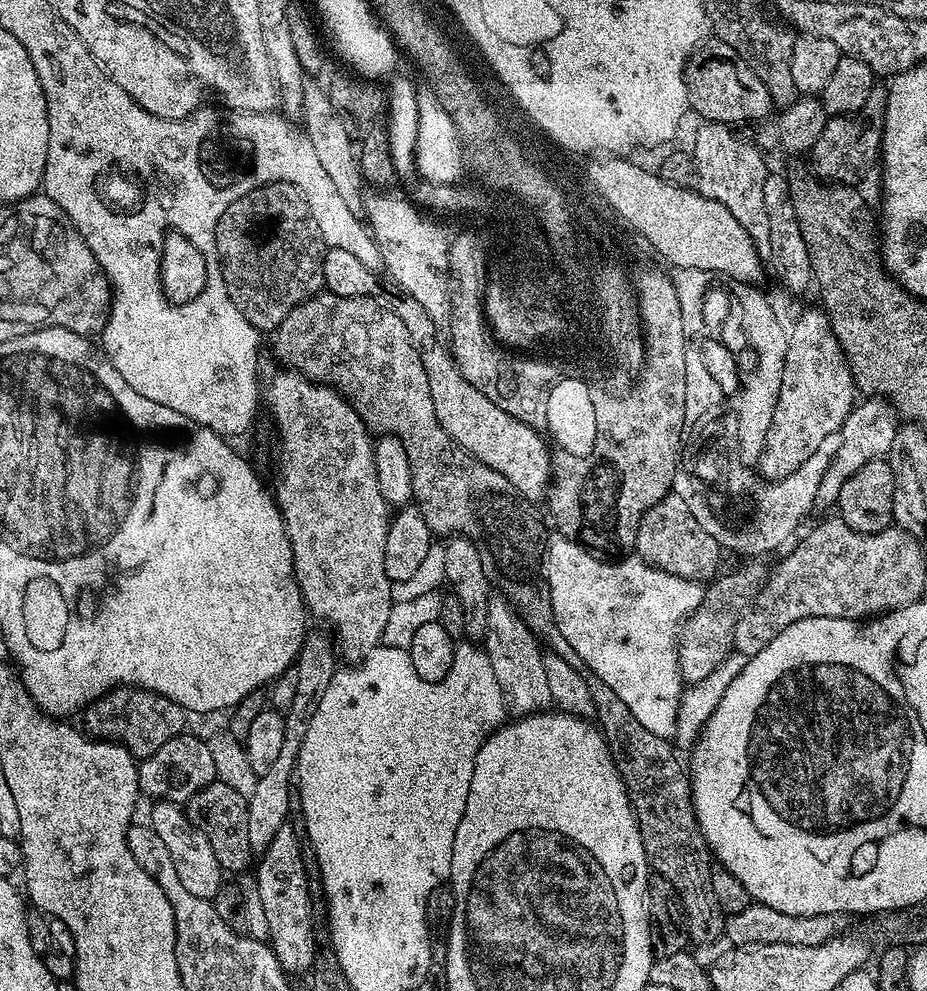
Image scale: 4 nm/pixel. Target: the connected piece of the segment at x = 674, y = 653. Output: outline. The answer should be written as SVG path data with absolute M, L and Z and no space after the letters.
M559 534L547 537L542 576L554 610L554 622L562 638L570 642L576 660L593 677L596 675L600 679L599 683L617 696L626 710L646 730L650 730L650 734L675 737L678 702L682 691L678 666L679 638L684 623L704 600L705 585L698 580L666 574L639 558L620 558L617 564L607 564L599 558L604 559L570 538Z

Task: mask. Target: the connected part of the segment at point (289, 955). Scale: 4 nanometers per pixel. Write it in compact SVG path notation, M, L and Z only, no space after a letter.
M283 826L274 834L273 840L259 857L260 869L254 876L258 894L262 898L262 910L266 910L268 927L267 943L270 945L276 961L285 973L307 973L314 962L318 947L312 941L312 912L314 905L308 897L308 875L302 862L302 845L288 826Z

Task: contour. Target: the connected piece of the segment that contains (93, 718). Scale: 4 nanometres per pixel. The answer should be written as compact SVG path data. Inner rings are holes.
M121 686L100 696L94 703L83 709L84 724L82 728L94 740L107 740L117 744L137 758L154 754L170 742L170 738L185 731L184 723L190 719L189 713L178 702L166 698L157 692L135 686Z

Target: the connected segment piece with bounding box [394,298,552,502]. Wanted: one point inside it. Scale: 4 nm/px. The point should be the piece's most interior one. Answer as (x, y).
(515, 449)

